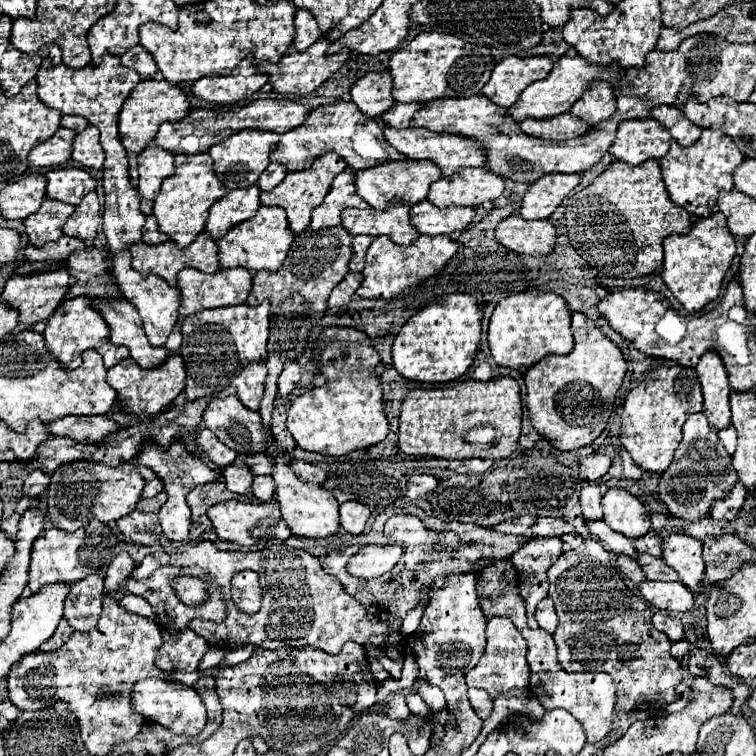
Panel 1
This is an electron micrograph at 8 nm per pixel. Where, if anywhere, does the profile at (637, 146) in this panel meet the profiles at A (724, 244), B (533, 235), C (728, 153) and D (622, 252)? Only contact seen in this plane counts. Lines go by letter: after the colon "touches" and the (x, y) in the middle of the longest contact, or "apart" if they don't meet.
A: apart
B: apart
C: touches (667, 151)
D: touches (638, 164)

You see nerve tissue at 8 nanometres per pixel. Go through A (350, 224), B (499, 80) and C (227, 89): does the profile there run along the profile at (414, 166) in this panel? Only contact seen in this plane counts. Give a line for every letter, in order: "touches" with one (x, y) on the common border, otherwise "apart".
A: touches (390, 205)
B: apart
C: apart

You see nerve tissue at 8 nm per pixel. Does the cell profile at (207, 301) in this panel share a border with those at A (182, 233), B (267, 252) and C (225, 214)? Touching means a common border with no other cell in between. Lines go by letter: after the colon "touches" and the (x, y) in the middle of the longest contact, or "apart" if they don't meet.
A: apart
B: touches (237, 267)
C: apart

